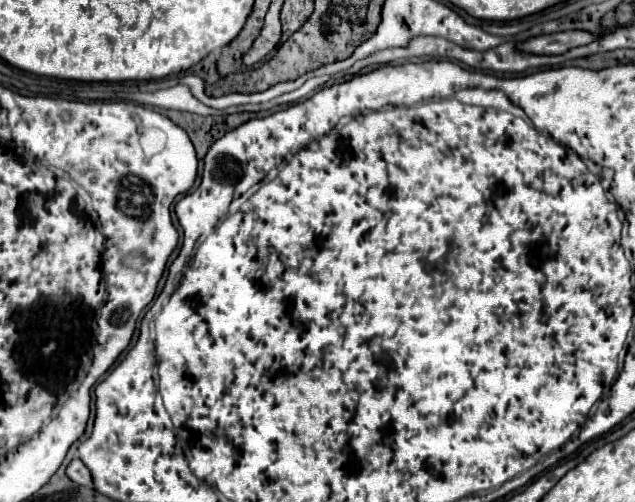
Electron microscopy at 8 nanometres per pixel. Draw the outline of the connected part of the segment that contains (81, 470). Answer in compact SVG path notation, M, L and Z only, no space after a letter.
M72 459L68 469L66 469L66 475L78 483L78 485L92 485L92 475L88 471L88 467L80 461L80 459Z

